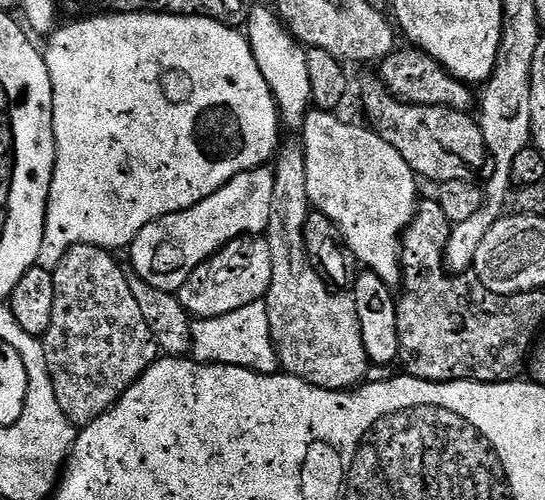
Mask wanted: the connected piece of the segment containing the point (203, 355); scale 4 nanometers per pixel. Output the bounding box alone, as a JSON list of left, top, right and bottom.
[191,301,281,374]

